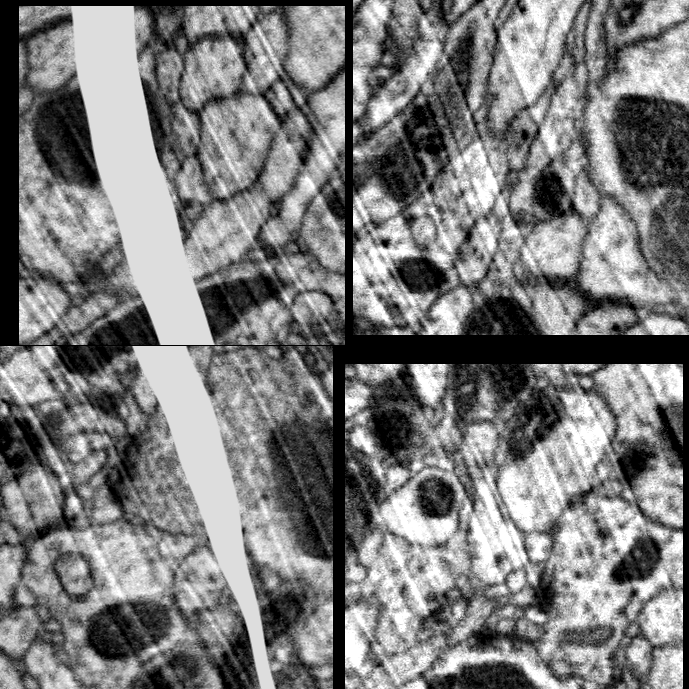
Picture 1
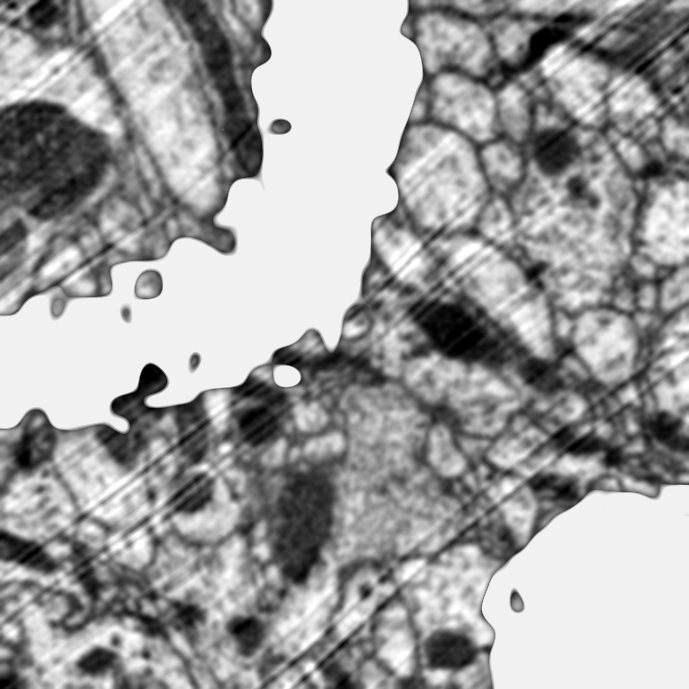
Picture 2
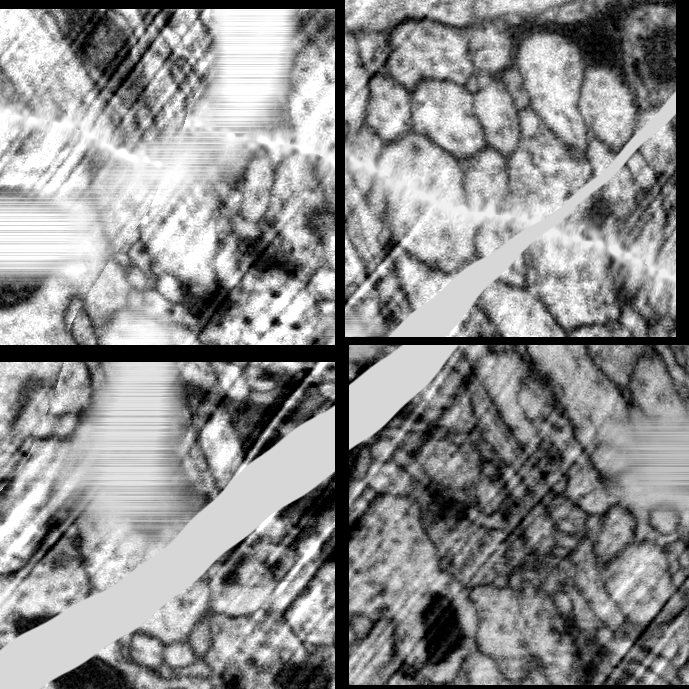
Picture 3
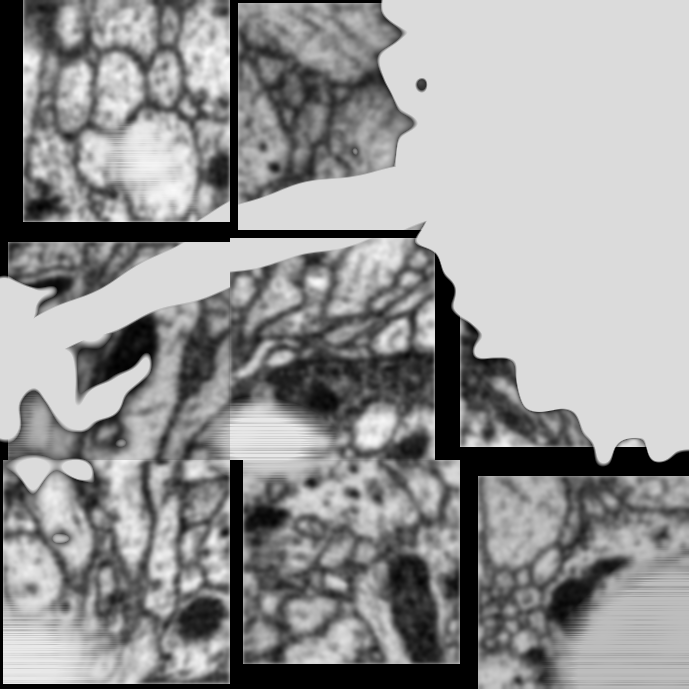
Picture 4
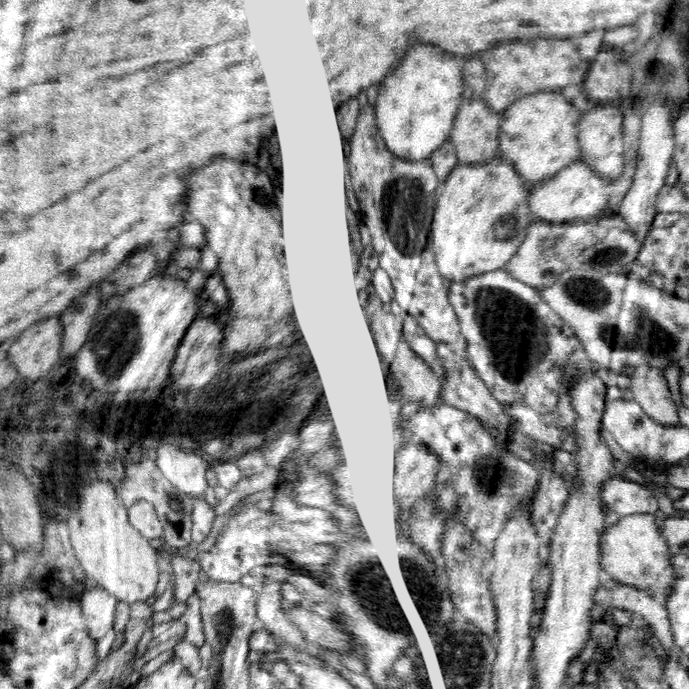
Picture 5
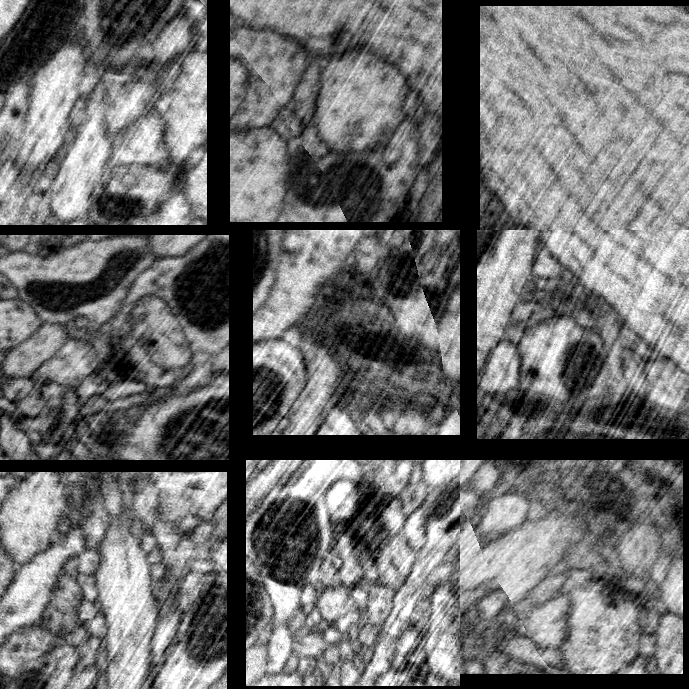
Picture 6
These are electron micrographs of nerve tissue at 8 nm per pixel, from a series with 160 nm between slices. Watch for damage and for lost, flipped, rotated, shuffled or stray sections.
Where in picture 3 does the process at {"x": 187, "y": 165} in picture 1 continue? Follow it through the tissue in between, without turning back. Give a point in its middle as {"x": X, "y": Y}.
{"x": 493, "y": 243}

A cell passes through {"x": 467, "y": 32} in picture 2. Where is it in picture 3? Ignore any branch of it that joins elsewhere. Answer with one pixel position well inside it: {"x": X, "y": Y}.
{"x": 421, "y": 50}

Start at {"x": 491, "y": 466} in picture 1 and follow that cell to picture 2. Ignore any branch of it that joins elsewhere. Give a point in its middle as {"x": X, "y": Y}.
{"x": 133, "y": 548}

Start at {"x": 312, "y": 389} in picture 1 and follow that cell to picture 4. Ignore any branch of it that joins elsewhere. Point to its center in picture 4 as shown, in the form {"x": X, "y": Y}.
{"x": 330, "y": 476}

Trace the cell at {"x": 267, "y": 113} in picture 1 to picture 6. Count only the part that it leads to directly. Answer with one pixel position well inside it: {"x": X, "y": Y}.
{"x": 240, "y": 185}

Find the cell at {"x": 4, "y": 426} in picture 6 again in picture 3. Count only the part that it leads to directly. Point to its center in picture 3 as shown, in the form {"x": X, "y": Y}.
{"x": 662, "y": 641}

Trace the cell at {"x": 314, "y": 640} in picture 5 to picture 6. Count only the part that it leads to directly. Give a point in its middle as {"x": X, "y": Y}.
{"x": 330, "y": 605}

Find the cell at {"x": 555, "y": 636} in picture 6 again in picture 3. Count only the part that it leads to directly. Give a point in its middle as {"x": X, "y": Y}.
{"x": 146, "y": 650}

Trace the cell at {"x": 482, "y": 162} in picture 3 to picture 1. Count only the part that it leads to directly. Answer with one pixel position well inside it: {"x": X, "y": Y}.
{"x": 185, "y": 124}

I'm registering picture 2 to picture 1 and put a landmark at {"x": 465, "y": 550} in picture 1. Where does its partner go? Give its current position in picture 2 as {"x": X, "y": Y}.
{"x": 167, "y": 538}

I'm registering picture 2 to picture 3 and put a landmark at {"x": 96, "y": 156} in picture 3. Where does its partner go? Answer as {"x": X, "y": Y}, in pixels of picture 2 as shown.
{"x": 142, "y": 86}

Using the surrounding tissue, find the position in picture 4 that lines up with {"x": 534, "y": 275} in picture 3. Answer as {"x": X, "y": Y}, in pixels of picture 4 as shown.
{"x": 103, "y": 215}

